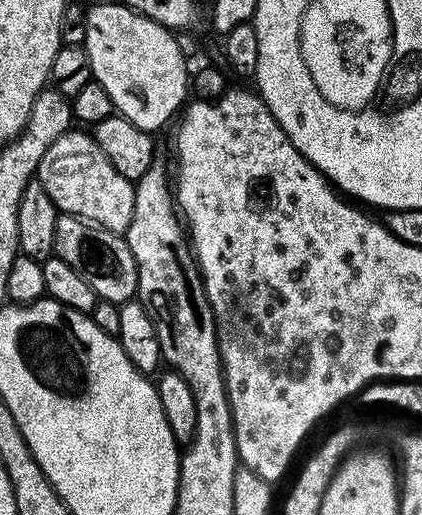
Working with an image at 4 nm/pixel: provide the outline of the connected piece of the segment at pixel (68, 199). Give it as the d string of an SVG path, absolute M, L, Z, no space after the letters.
M70 131L55 139L39 163L36 180L47 187L47 195L62 214L80 217L112 233L124 235L127 231L135 211L134 182L115 171L111 159L103 155L99 143L88 132Z

